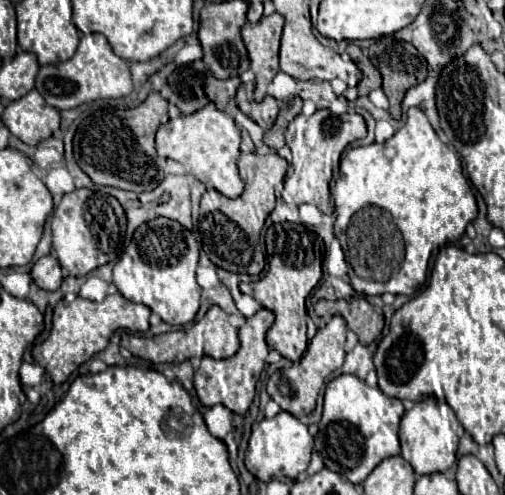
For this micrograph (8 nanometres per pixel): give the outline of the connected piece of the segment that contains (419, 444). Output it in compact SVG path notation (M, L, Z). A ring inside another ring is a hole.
M427 397L413 405L411 411L407 411L401 419L399 439L401 439L401 457L411 463L413 471L417 475L429 475L429 473L443 473L451 469L457 463L457 443L459 437L453 431L451 425L453 417L449 413L443 413L435 397Z

